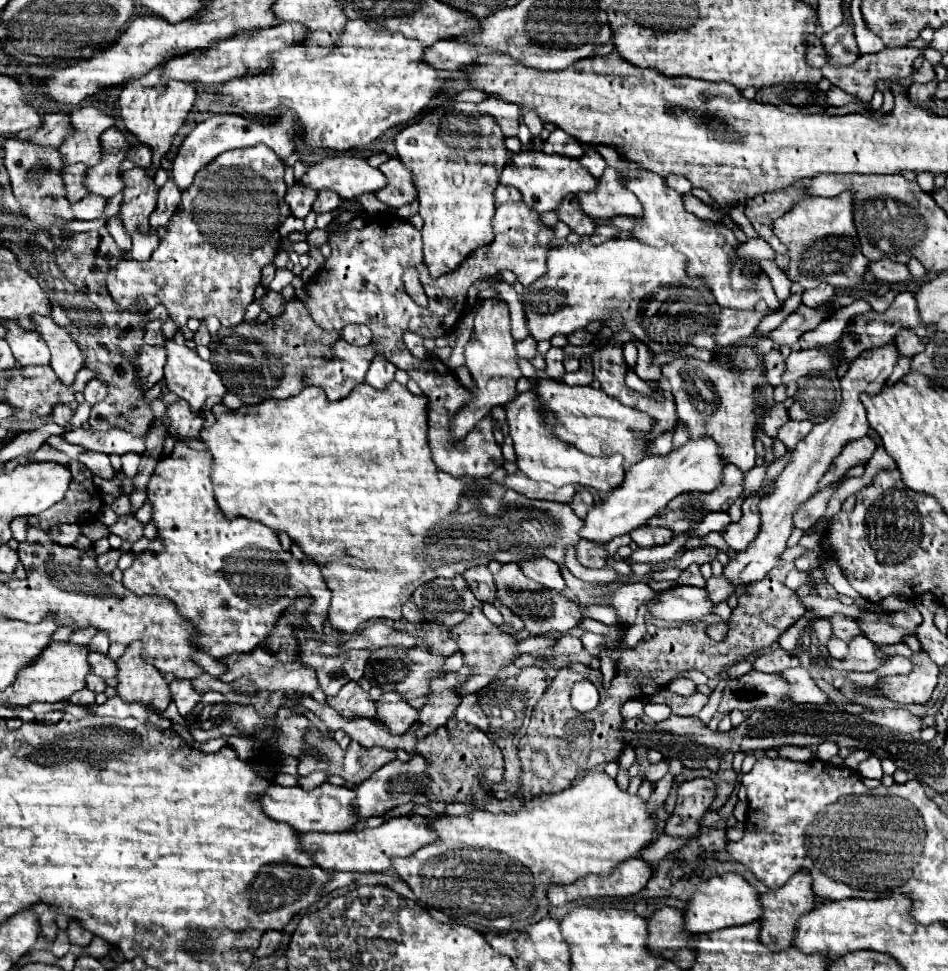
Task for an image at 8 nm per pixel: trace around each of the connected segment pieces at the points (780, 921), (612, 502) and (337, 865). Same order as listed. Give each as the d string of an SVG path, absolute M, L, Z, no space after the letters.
M805 868L799 870L789 880L789 884L763 894L761 904L763 904L765 912L759 918L761 920L761 942L763 944L773 944L771 950L775 950L775 952L789 950L793 946L793 938L795 938L795 932L797 932L797 920L801 916L809 914L811 910L815 910L821 904L821 898L817 898L813 894L815 894L813 892L813 878L811 878L811 872L805 870Z
M701 436L697 440L687 440L681 448L671 450L669 454L653 454L629 468L625 472L623 484L613 490L603 506L593 506L585 518L581 536L595 542L609 542L615 536L627 534L643 526L651 516L659 512L669 500L685 492L711 492L721 484L725 470L725 458L721 456L721 446L711 436Z
M395 816L377 828L349 830L349 832L309 832L301 834L301 844L313 854L313 862L325 870L349 870L349 872L389 872L391 860L397 856L411 856L419 848L433 844L437 832L423 816Z

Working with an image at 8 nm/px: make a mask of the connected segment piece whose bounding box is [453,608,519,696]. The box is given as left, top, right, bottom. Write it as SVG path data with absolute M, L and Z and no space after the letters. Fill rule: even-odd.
M473 608L467 620L463 620L463 622L457 624L457 626L453 626L453 638L457 640L459 650L465 654L465 666L469 666L469 668L471 668L471 674L475 676L475 678L471 680L471 686L469 686L469 682L467 682L465 686L459 688L459 696L465 696L465 692L471 692L471 688L475 688L475 690L485 688L489 682L495 680L495 674L497 674L503 666L513 664L515 658L519 656L519 652L517 652L519 640L517 640L513 634L505 632L501 626L487 622L487 618L485 618L485 614L483 614L481 608Z

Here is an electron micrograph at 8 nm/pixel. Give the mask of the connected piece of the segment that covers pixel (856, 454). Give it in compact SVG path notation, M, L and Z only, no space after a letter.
M867 436L849 442L849 444L845 446L845 452L841 452L841 456L837 456L837 460L833 460L829 472L823 476L821 488L825 488L827 484L839 480L849 468L867 464L867 460L873 456L875 448L877 448L877 444L875 444L871 438L867 438Z

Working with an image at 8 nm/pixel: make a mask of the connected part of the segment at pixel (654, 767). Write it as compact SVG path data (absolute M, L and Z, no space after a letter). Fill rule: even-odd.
M663 758L661 762L651 764L651 766L649 766L649 770L645 772L645 776L643 776L643 778L647 778L649 782L657 782L657 780L661 780L667 772L669 772L669 758Z

